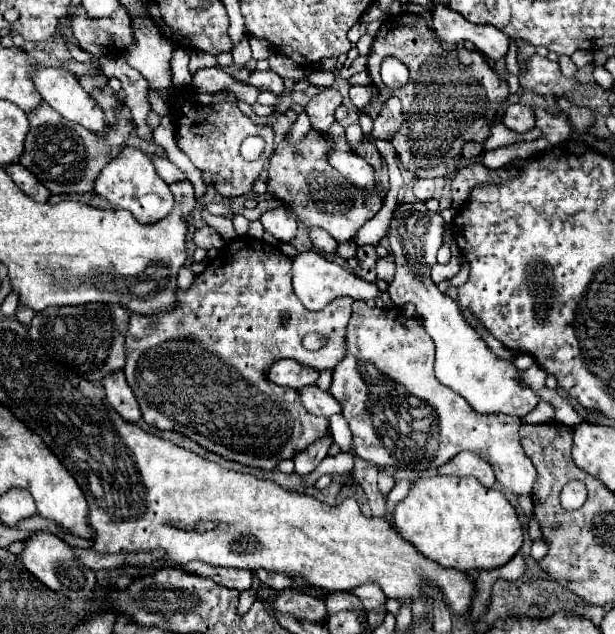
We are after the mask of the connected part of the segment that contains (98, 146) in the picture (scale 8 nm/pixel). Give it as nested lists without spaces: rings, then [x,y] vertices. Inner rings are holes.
[[[40,103],[40,107],[28,115],[30,131],[26,135],[26,149],[20,157],[20,163],[34,173],[34,177],[50,189],[50,193],[86,193],[94,189],[94,181],[102,167],[110,163],[118,151],[124,147],[128,133],[132,131],[132,117],[126,105],[116,109],[118,123],[110,127],[106,137],[96,137],[86,131],[82,125],[76,125],[68,119],[62,119],[50,105]]]

